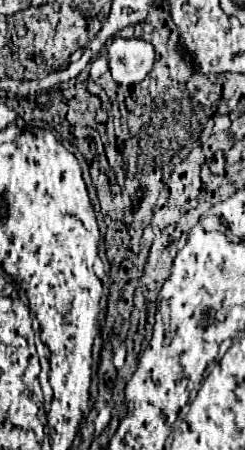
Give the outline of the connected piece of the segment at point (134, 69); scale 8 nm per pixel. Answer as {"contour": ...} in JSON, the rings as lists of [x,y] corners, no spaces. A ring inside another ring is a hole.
{"contour":[[[115,37],[109,45],[109,69],[119,85],[133,85],[147,77],[155,63],[155,49],[145,39]]]}

